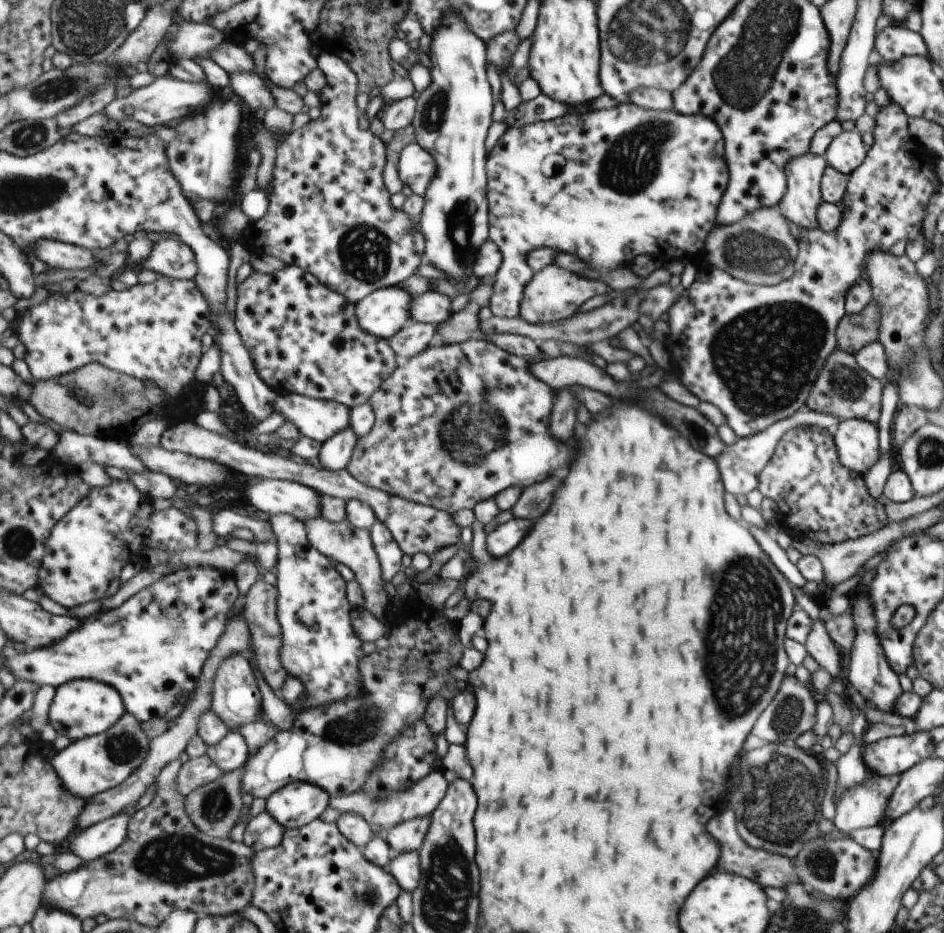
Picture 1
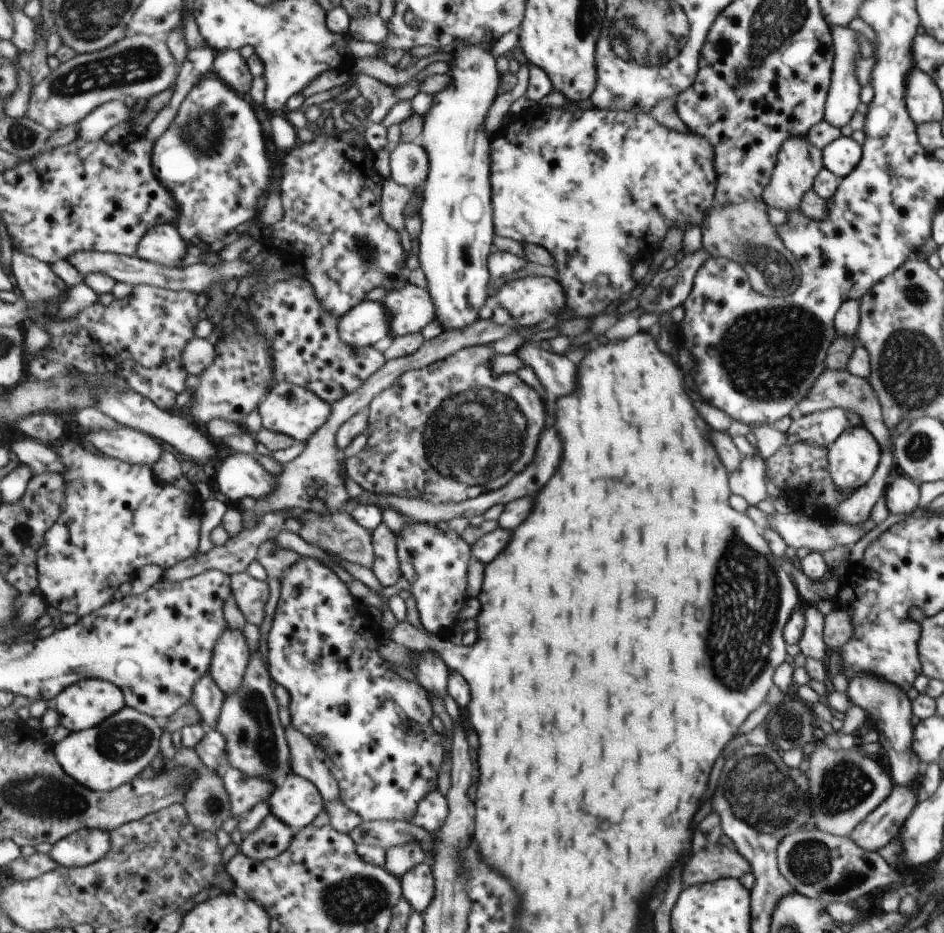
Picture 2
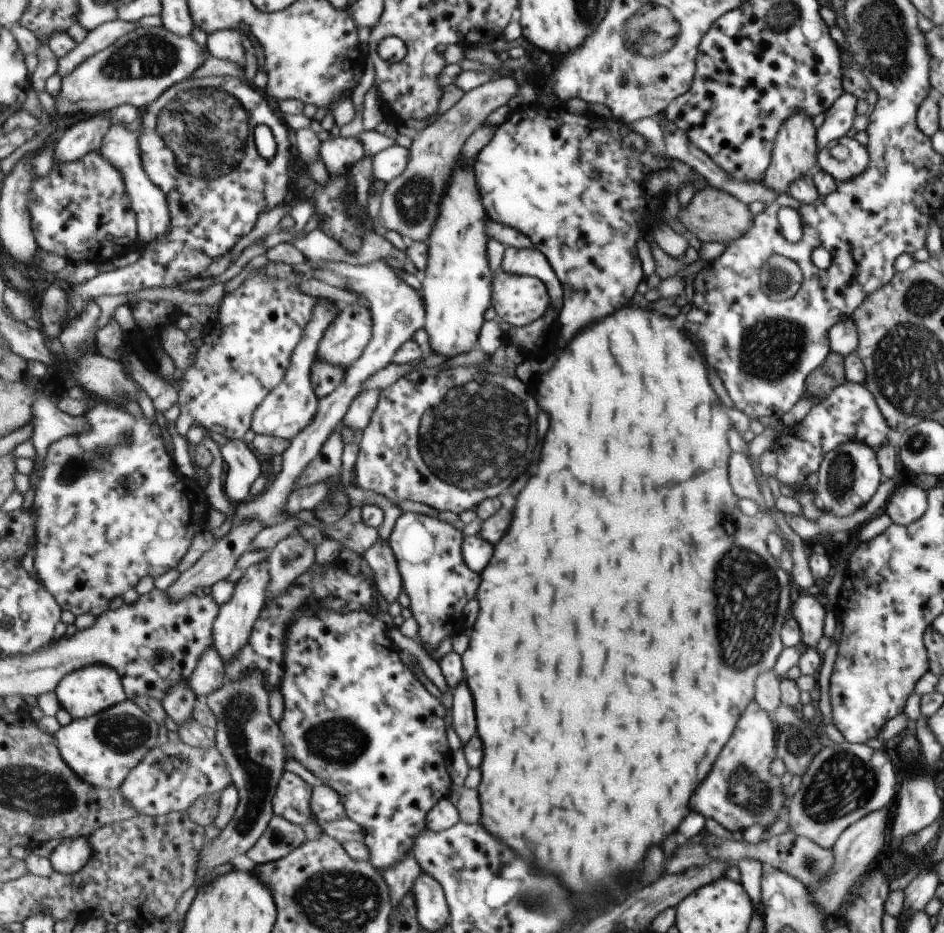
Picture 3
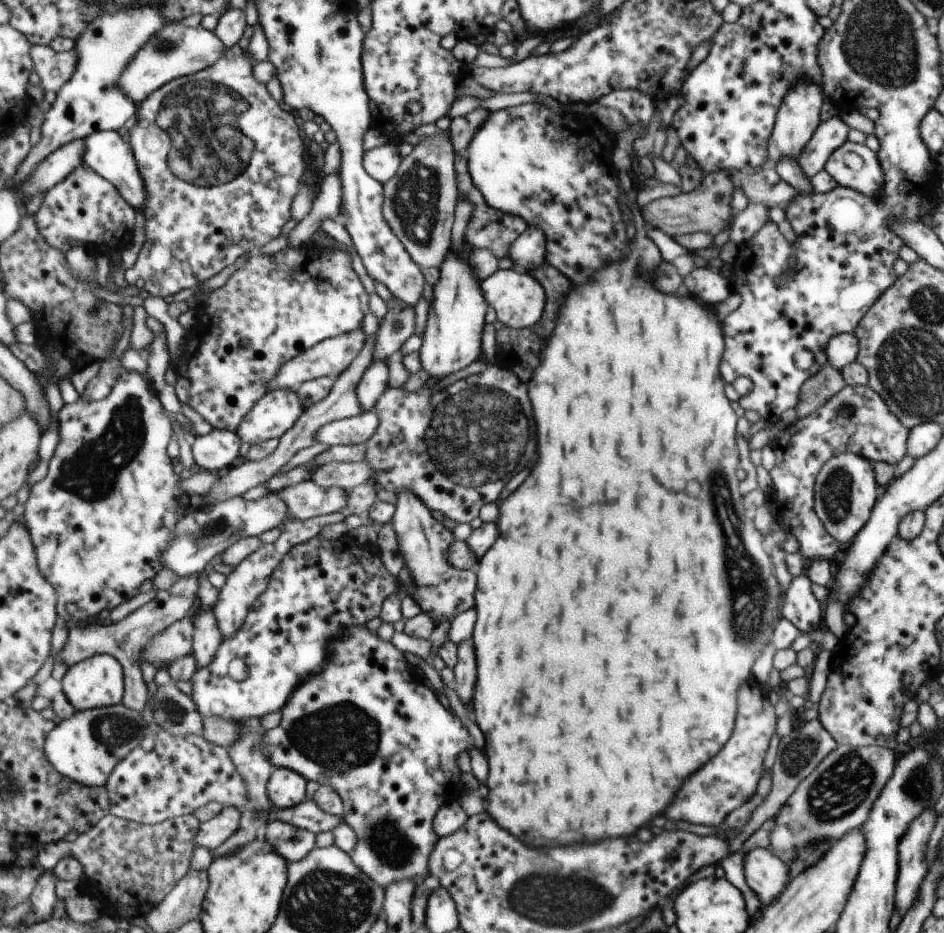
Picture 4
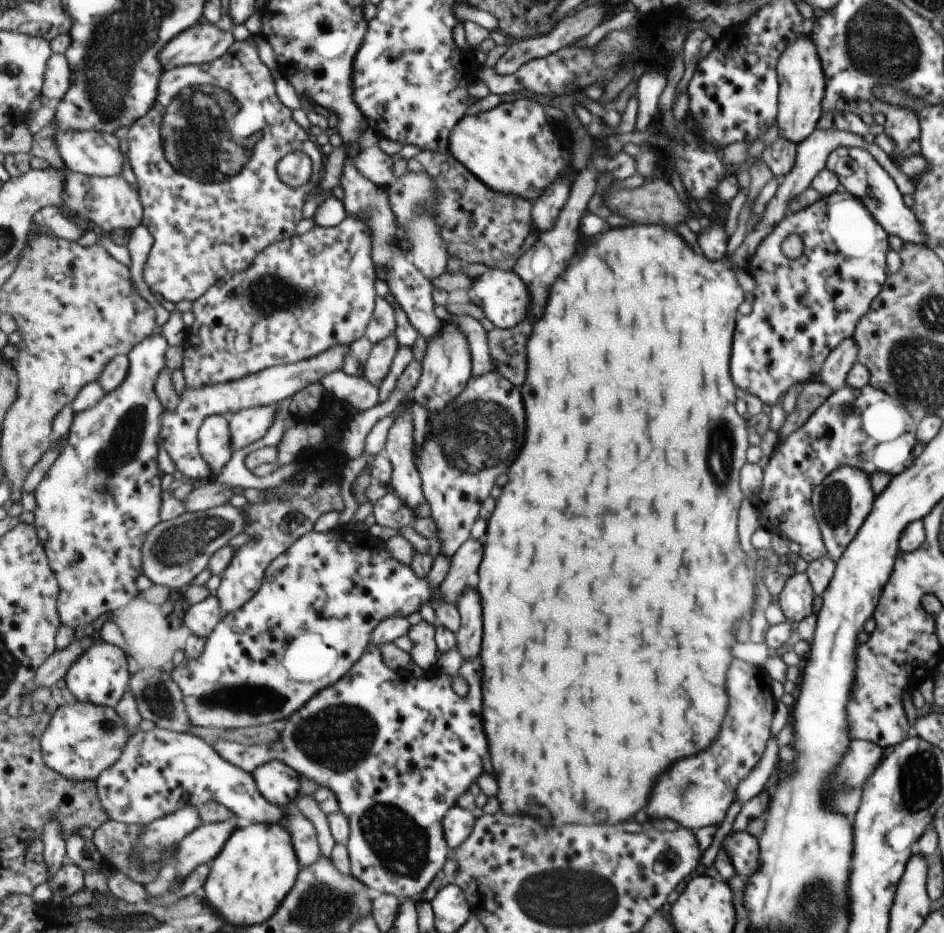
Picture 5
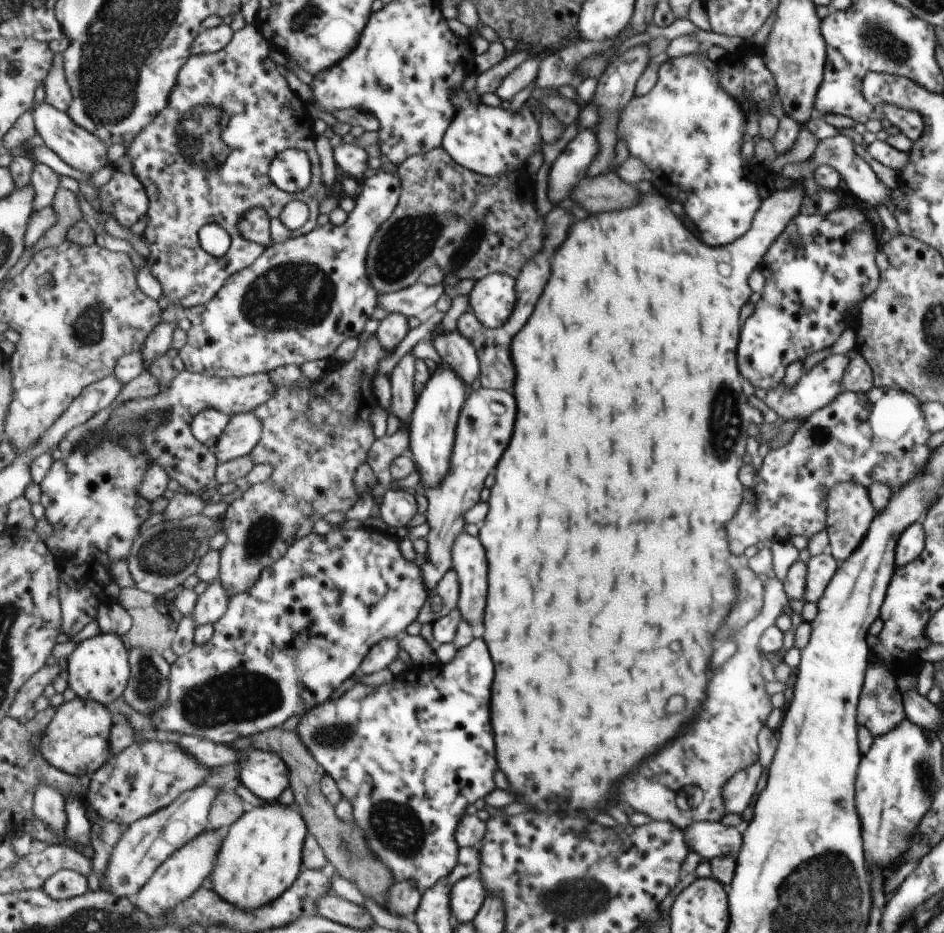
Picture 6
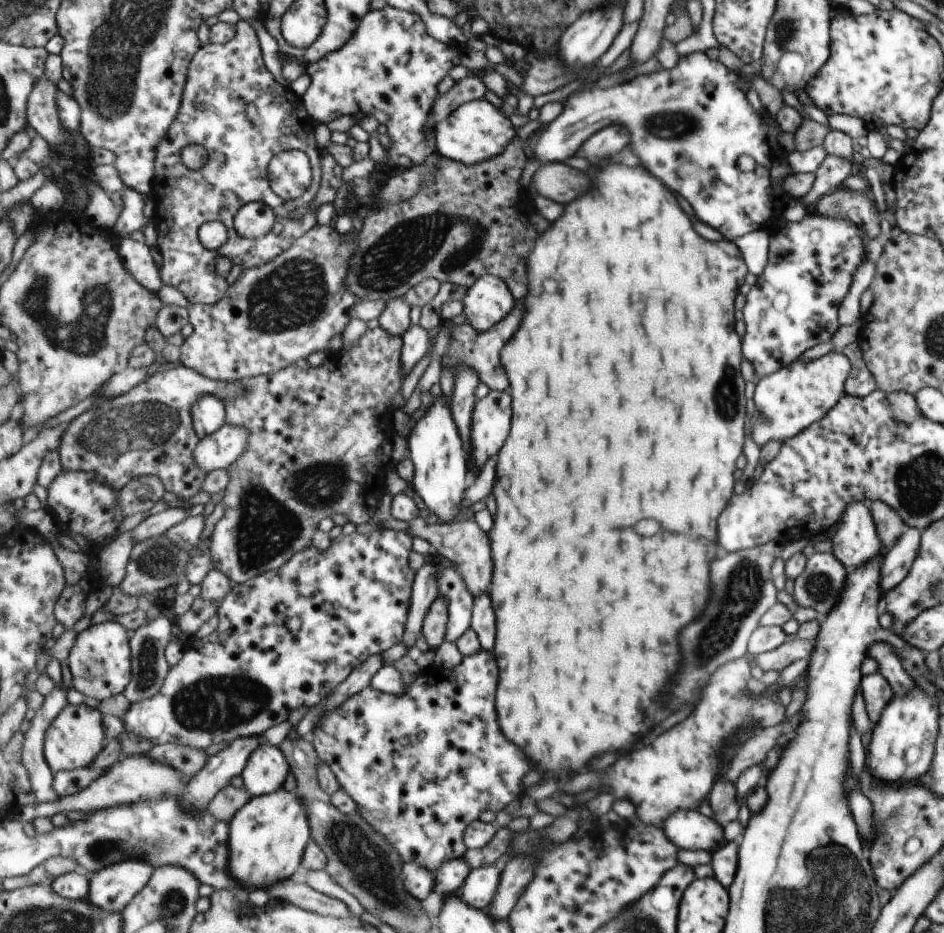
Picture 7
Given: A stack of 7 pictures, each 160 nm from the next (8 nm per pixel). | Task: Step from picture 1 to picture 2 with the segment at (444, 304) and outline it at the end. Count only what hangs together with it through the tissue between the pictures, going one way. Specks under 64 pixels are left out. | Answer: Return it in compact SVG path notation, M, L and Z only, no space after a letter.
M406 284L401 289L389 291L383 299L383 304L386 306L392 322L392 338L422 331L436 318L436 306L431 293L416 285Z

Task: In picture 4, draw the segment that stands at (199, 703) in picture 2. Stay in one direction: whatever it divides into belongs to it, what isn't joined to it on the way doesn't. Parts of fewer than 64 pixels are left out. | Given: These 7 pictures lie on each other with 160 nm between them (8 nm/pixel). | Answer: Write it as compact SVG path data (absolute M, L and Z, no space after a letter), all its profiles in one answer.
M203 608L195 619L195 626L192 655L199 670L212 664L225 638L213 608Z

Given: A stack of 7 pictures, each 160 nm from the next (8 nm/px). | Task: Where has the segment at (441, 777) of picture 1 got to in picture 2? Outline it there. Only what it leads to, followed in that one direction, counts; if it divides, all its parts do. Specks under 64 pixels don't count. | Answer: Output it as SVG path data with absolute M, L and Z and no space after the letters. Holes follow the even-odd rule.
M289 725L286 728L286 737L288 743L290 744L291 754L292 754L292 770L301 775L302 777L308 778L311 782L317 785L317 788L324 795L324 801L326 803L332 803L333 801L341 800L341 789L339 781L334 777L332 773L331 766L319 756L319 750L317 750L317 744L309 740L301 730L299 730L295 725ZM433 789L427 797L420 800L416 816L409 822L434 833L436 830L442 829L450 812L448 798L441 790Z

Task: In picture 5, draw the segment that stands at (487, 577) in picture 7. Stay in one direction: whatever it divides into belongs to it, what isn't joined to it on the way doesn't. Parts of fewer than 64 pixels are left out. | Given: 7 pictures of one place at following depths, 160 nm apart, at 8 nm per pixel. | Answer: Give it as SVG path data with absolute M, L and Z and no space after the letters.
M474 582L462 594L457 605L462 616L461 628L456 632L459 650L465 660L477 659L483 640L483 608Z

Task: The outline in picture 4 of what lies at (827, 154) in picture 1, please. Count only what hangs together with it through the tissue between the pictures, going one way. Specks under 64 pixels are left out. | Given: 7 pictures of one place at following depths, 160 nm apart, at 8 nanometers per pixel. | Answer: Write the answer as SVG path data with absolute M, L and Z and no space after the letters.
M846 140L827 157L824 169L840 187L870 197L880 195L880 186L885 183L876 154L861 143Z

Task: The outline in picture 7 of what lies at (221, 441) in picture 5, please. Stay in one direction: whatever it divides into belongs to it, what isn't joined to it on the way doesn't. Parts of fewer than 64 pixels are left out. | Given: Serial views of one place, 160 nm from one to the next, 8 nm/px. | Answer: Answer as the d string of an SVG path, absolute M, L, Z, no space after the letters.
M211 394L202 397L192 409L194 430L205 439L207 436L218 432L226 423L226 404Z

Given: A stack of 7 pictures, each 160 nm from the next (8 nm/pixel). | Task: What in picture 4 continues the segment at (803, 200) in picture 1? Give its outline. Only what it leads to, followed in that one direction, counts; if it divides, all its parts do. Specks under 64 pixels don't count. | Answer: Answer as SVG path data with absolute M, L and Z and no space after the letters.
M802 79L792 84L792 89L788 90L775 116L775 127L768 138L767 160L773 164L783 157L797 161L820 124L820 109L824 101L819 84L811 82L811 79Z

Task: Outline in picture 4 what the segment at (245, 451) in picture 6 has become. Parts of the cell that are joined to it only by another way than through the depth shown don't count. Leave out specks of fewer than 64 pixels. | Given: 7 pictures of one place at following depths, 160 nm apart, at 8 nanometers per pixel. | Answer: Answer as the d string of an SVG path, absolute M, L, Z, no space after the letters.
M295 389L269 391L244 418L237 434L250 445L280 439L296 425L306 409Z

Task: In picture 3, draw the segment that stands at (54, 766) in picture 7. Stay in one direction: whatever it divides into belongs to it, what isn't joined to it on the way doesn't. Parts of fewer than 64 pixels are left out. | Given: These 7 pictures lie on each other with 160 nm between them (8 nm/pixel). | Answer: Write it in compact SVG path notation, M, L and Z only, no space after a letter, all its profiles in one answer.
M127 699L117 706L84 719L75 719L55 733L65 762L90 785L119 789L132 770L159 744L159 723L137 702Z

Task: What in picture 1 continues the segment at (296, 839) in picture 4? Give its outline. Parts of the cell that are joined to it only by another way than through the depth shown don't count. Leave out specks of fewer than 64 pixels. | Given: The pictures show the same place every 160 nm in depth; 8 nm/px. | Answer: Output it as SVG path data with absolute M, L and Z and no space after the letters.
M265 810L251 818L246 825L243 842L256 851L279 846L283 840L286 828Z

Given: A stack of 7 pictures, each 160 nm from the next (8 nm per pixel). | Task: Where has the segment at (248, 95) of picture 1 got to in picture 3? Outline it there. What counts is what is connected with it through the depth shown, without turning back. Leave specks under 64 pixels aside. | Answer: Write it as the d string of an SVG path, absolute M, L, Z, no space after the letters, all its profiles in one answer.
M237 29L219 31L207 36L206 48L209 50L210 56L224 61L233 61L245 68L247 50L243 46L243 36L245 34Z

